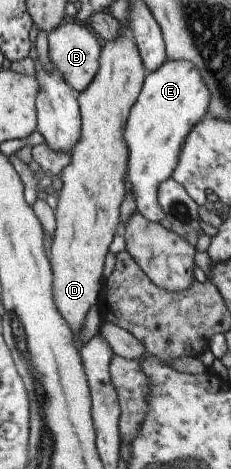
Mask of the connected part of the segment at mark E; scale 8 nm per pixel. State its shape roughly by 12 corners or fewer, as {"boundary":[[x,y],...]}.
{"boundary":[[188,60],[147,73],[124,130],[137,212],[164,220],[158,186],[208,112]]}

